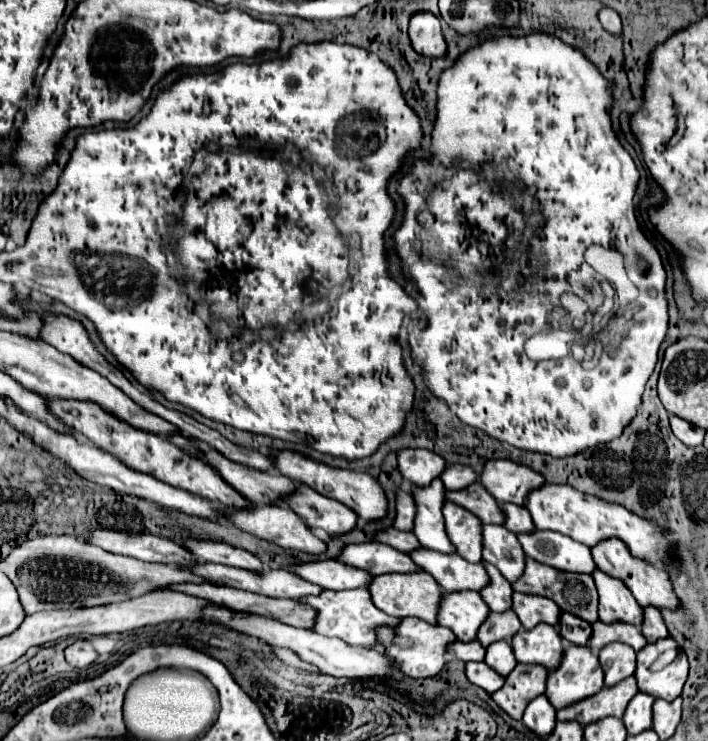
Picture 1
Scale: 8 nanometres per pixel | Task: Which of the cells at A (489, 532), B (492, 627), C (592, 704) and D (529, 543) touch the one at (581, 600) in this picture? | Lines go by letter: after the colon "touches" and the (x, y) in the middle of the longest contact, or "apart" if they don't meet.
A: touches (522, 571)
B: apart
C: apart
D: touches (557, 568)

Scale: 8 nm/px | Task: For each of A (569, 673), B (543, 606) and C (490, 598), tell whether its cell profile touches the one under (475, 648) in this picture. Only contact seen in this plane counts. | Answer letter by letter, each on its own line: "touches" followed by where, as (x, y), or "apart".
A: apart
B: apart
C: apart

